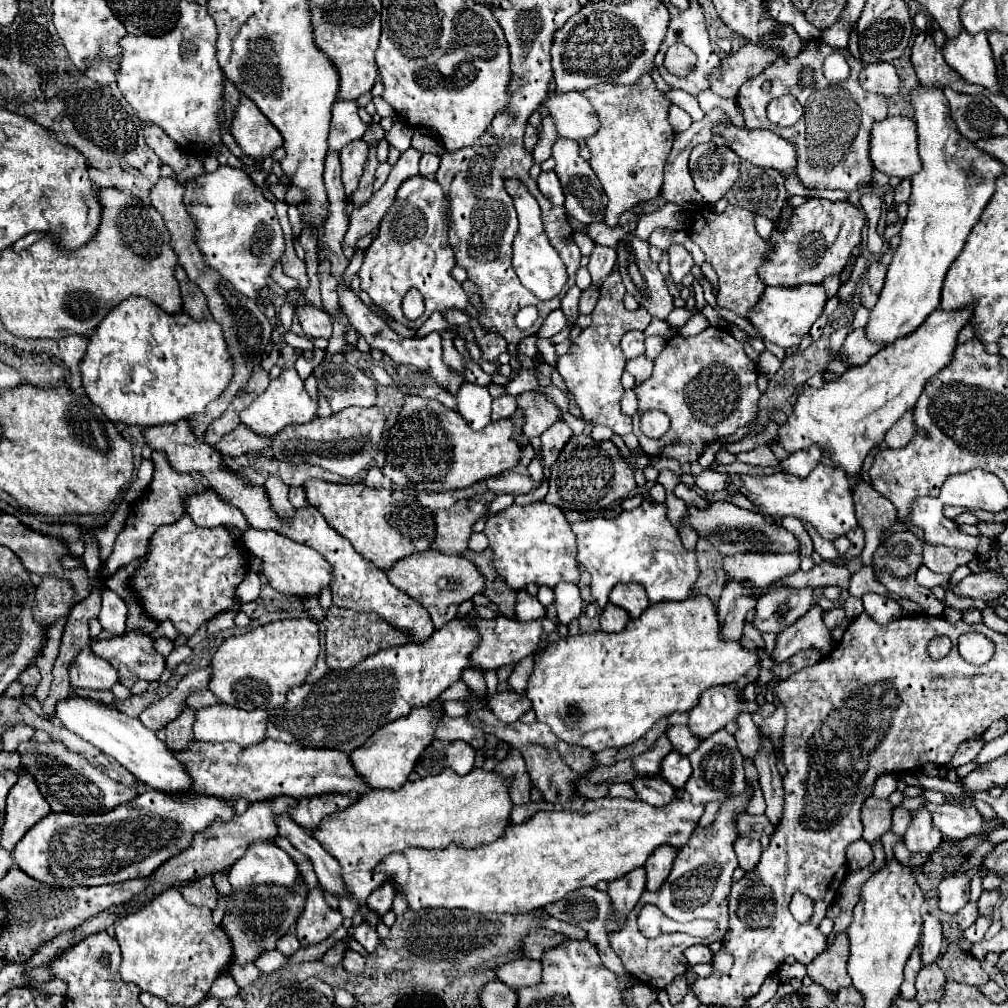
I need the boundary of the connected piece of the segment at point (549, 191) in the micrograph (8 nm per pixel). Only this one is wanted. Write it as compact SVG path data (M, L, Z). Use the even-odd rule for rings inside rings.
M543 171L537 179L537 185L539 185L539 191L553 203L553 205L563 205L565 201L565 195L561 191L561 183L555 175L555 171Z

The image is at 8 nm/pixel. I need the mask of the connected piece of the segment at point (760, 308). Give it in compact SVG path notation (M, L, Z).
M801 285L801 287L767 287L761 301L749 311L749 321L759 329L763 339L789 349L801 341L801 337L811 329L811 325L823 313L827 303L827 293L823 285Z

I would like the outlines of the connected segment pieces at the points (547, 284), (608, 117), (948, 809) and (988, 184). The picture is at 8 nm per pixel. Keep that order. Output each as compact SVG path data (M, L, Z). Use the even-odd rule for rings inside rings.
M505 181L505 189L513 197L513 203L515 203L515 209L519 215L519 231L513 241L513 269L515 269L517 277L521 279L521 283L527 289L531 289L531 293L535 293L539 299L553 299L567 281L565 265L561 263L557 251L551 247L551 243L543 231L541 211L539 211L537 201L525 187L519 187L519 185L521 183ZM513 185L517 185L517 187L513 187Z
M651 75L643 77L641 85L633 85L633 89L601 83L583 93L593 101L601 119L601 127L593 137L589 137L587 147L591 149L589 163L609 199L605 225L613 227L623 211L631 209L639 201L657 197L661 191L663 167L675 137L675 131L667 121L667 109L671 103L661 97Z
M925 803L925 809L931 813L933 827L939 829L943 837L951 837L951 839L965 839L965 837L981 833L981 831L989 833L997 825L1001 825L1001 821L993 821L993 823L985 825L975 807L963 809L959 805L951 805L951 803L943 803L943 805Z
M919 87L913 95L913 107L915 107L915 123L917 123L917 135L919 135L919 157L923 161L923 169L911 177L911 197L909 197L909 215L905 217L905 223L901 227L901 243L893 255L893 261L887 269L885 285L879 295L877 305L871 309L871 317L867 323L867 335L869 339L881 343L883 347L893 343L897 337L903 337L917 329L929 313L933 313L939 307L939 297L941 297L941 285L945 279L945 273L949 265L957 259L961 253L969 231L973 225L979 221L985 205L995 193L995 181L1003 175L1005 165L981 151L975 141L969 141L963 137L951 115L949 115L949 105L945 101L945 95L941 89L923 89Z

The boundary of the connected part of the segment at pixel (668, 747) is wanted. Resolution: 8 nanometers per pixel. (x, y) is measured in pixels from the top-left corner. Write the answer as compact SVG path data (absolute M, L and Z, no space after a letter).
M661 735L651 749L647 749L645 753L641 753L633 759L633 767L635 767L635 771L645 773L645 775L657 775L661 771L661 761L671 751L673 751L671 741L667 739L667 735Z

